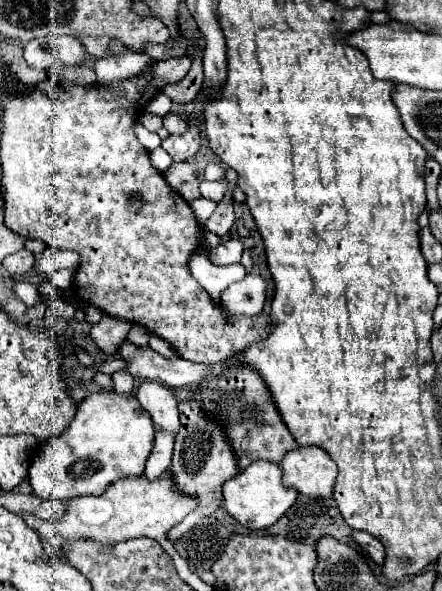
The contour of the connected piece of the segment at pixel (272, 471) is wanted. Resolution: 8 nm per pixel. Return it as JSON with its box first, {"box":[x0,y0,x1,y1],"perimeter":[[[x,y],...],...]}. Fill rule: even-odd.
{"box":[224,461,298,529],"perimeter":[[[252,461],[244,471],[224,483],[224,509],[244,527],[248,529],[268,529],[274,525],[296,501],[298,493],[294,489],[284,489],[282,473],[276,463],[268,461]]]}

